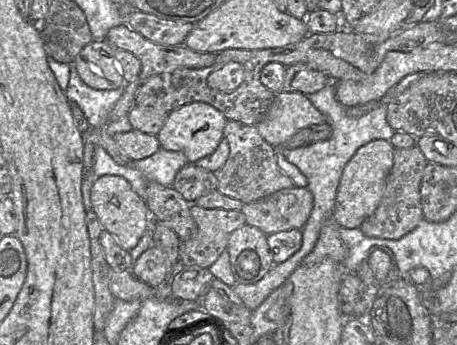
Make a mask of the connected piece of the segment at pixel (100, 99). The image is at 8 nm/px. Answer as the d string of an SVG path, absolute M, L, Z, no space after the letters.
M70 64L69 83L65 95L76 103L91 128L100 128L109 121L109 114L121 97L124 87L97 90L87 86L79 77L74 64Z

